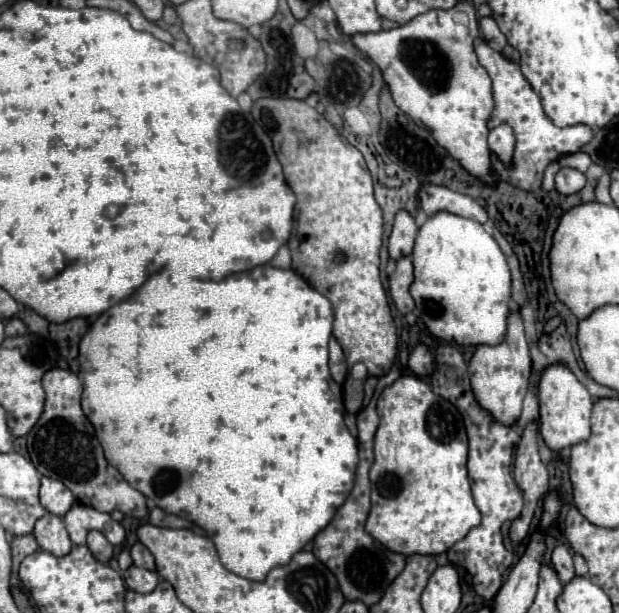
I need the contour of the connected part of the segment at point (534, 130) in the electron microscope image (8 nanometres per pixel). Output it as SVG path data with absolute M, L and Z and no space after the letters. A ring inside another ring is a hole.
M478 37L474 41L474 49L476 49L480 65L488 71L488 75L492 79L494 111L492 111L490 123L496 123L496 125L508 123L514 129L514 135L516 136L514 155L512 155L512 167L506 167L492 153L492 169L494 169L494 173L502 181L506 181L510 185L516 185L516 187L526 191L534 191L536 187L536 191L538 191L540 185L542 185L542 175L544 175L544 169L548 167L548 163L557 161L562 155L570 155L580 151L580 147L586 145L592 139L594 131L590 127L586 127L586 125L574 125L574 127L564 127L564 129L556 127L546 117L546 113L544 113L544 109L540 105L538 95L532 91L532 87L528 85L528 81L520 73L520 67L514 61L506 59L502 53L490 49L482 37ZM538 165L540 165L540 171L534 177L532 171L538 169ZM532 177L534 177L534 185L532 185Z

